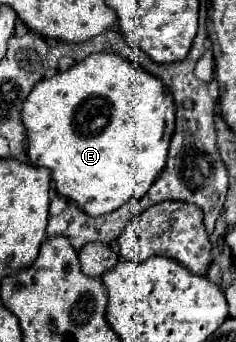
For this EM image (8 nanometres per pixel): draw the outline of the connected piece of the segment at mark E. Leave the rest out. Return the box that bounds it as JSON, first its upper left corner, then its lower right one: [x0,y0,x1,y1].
[22,52,176,216]

